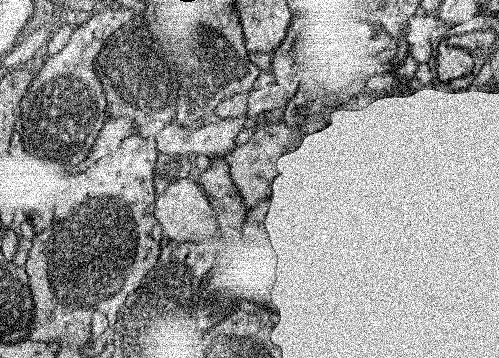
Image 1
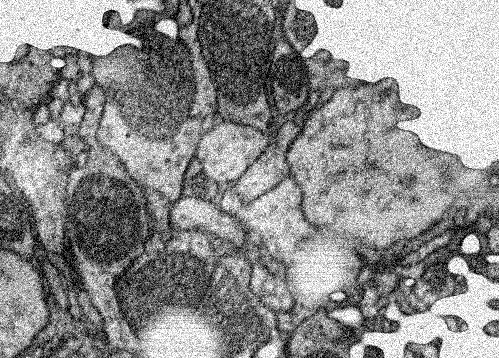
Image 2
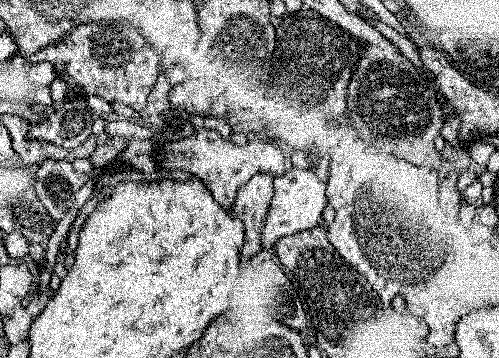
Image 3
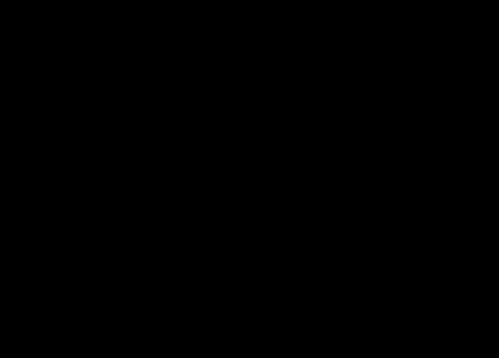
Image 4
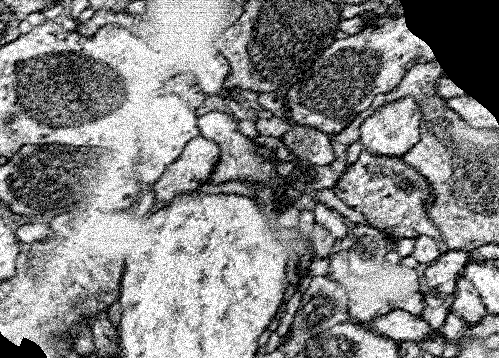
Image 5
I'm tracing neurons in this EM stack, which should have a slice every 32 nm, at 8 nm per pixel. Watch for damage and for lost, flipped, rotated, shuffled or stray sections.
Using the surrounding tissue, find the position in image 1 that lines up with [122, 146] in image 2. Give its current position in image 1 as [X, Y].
[85, 180]

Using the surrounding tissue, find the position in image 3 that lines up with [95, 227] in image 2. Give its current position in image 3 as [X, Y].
[398, 88]

